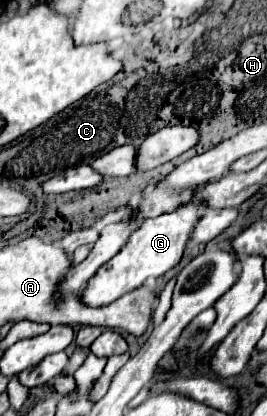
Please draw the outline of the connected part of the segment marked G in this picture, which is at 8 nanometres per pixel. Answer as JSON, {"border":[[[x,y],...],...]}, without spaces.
{"border":[[[190,200],[176,208],[174,212],[164,212],[156,218],[148,218],[142,222],[142,226],[130,236],[126,246],[110,258],[92,280],[88,280],[88,286],[82,290],[82,302],[88,306],[104,306],[110,304],[112,300],[124,296],[126,292],[138,288],[144,284],[148,278],[160,278],[164,276],[170,268],[174,268],[186,248],[186,242],[192,236],[194,226],[200,220],[200,206],[202,202]]]}

